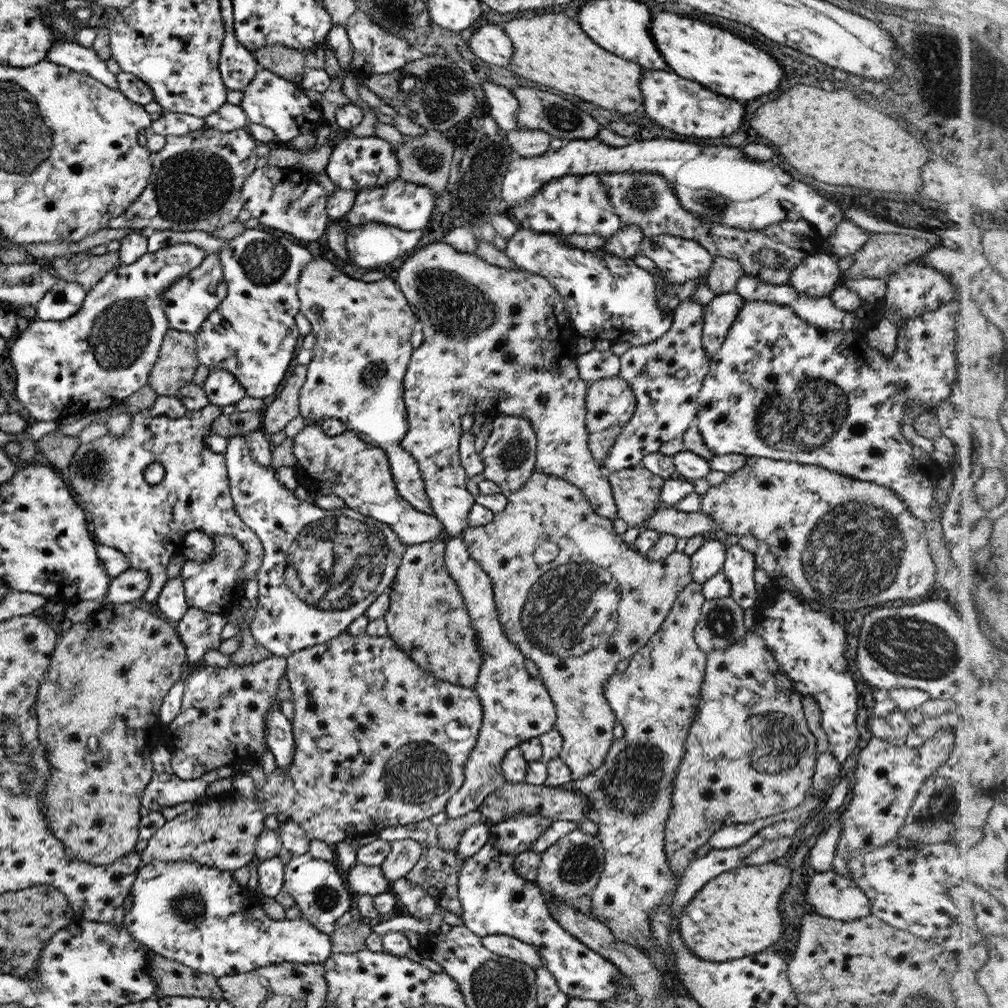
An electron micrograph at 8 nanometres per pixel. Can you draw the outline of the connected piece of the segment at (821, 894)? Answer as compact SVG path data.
M833 871L814 872L806 888L805 900L809 904L809 915L817 915L847 922L869 916L870 914L869 902L864 892L856 887L853 880L843 878Z

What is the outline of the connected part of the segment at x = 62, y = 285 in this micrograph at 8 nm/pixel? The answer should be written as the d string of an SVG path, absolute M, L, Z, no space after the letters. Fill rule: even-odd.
M58 281L43 295L34 307L39 320L65 320L82 305L86 290L76 282Z

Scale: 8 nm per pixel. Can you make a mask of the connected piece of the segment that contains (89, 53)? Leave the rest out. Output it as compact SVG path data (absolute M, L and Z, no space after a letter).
M67 37L53 40L45 53L44 60L90 76L106 87L118 90L115 75L107 70L106 61L101 60L91 46L81 46L75 41L69 42Z

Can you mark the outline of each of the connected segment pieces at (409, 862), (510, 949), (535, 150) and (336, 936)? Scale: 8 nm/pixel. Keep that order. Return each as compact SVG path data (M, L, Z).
M397 839L390 842L390 852L379 866L383 878L391 884L401 877L405 877L417 863L421 848L417 842L410 839Z
M483 936L480 939L480 943L485 950L526 964L528 967L534 968L533 970L537 970L537 967L544 967L544 961L532 946L529 946L512 936Z
M519 127L511 132L503 132L503 139L513 153L519 157L539 156L549 147L550 134L537 129Z
M349 921L331 934L330 952L359 952L366 948L364 938L371 932L368 921Z

